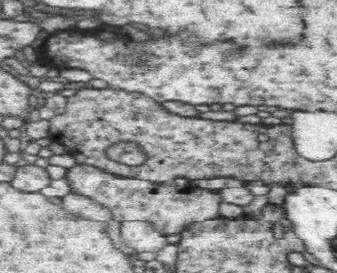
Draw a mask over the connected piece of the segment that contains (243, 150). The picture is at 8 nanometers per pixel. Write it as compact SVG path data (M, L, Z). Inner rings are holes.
M109 87L79 89L75 95L67 97L65 113L48 121L49 138L63 145L68 153L74 155L77 163L92 165L119 177L158 184L172 183L175 177L188 180L230 177L245 183L261 180L271 186L273 183L301 183L301 175L305 175L303 186L317 186L311 179L317 175L319 161L305 160L299 155L292 138L292 125L270 127L179 117L143 93L127 93ZM261 133L267 135L267 141L257 140ZM119 140L140 143L149 154L147 163L129 167L108 161L104 149ZM163 141L167 141L167 145L163 145Z

